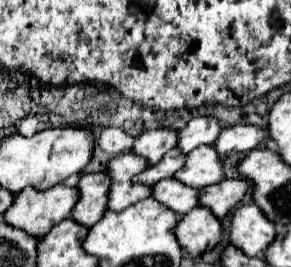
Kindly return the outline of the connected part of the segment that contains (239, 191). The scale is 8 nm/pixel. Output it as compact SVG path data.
M225 179L219 185L211 185L199 191L199 205L209 207L219 219L225 219L229 211L243 199L249 185L243 179Z

